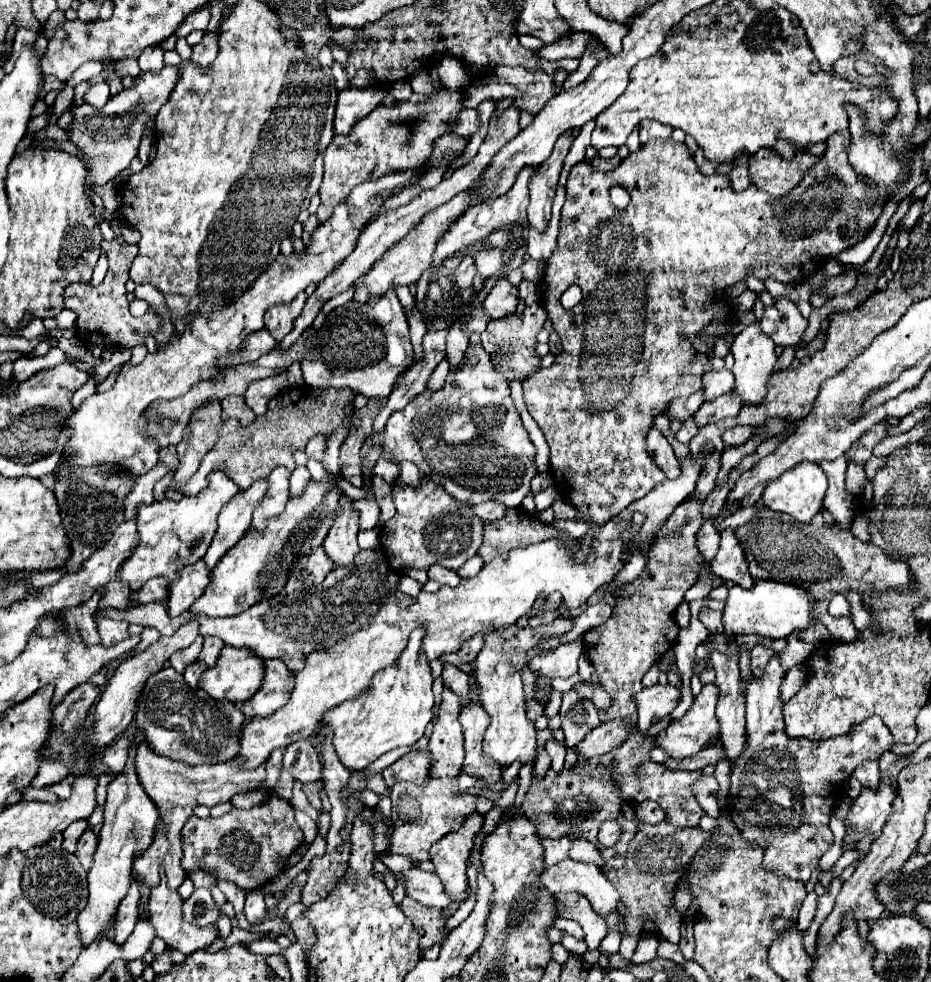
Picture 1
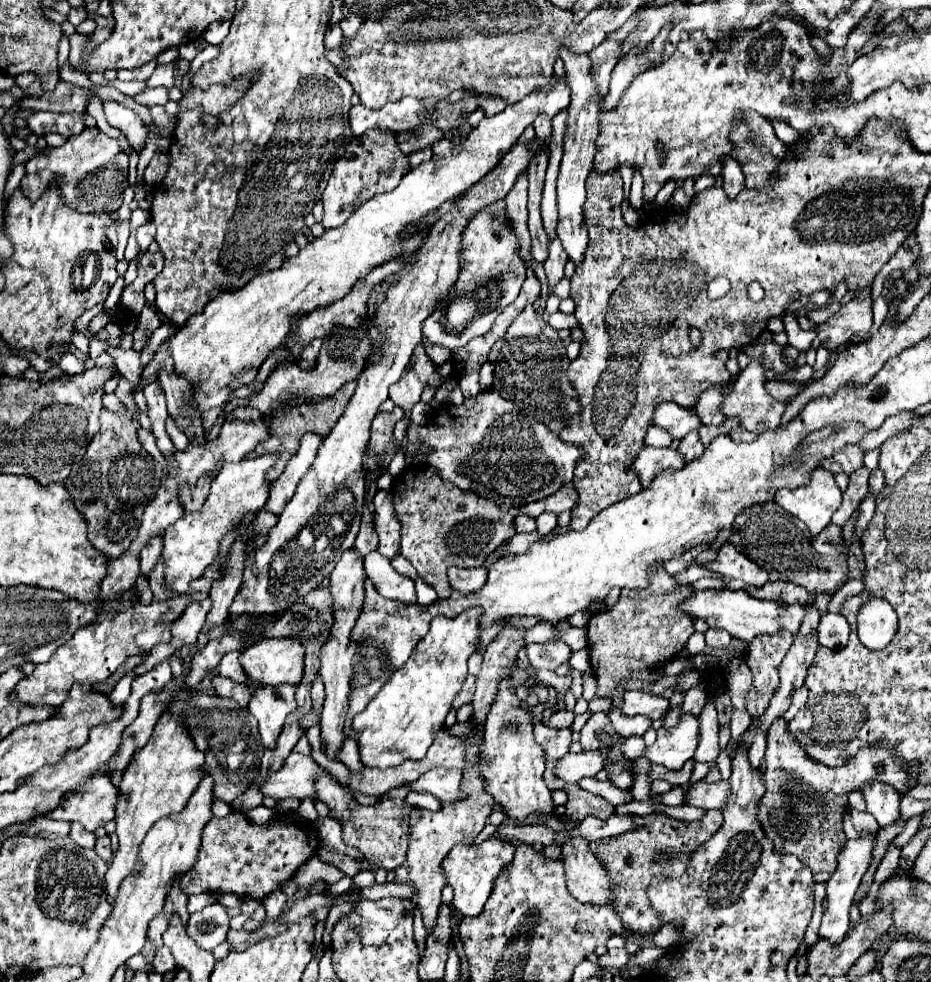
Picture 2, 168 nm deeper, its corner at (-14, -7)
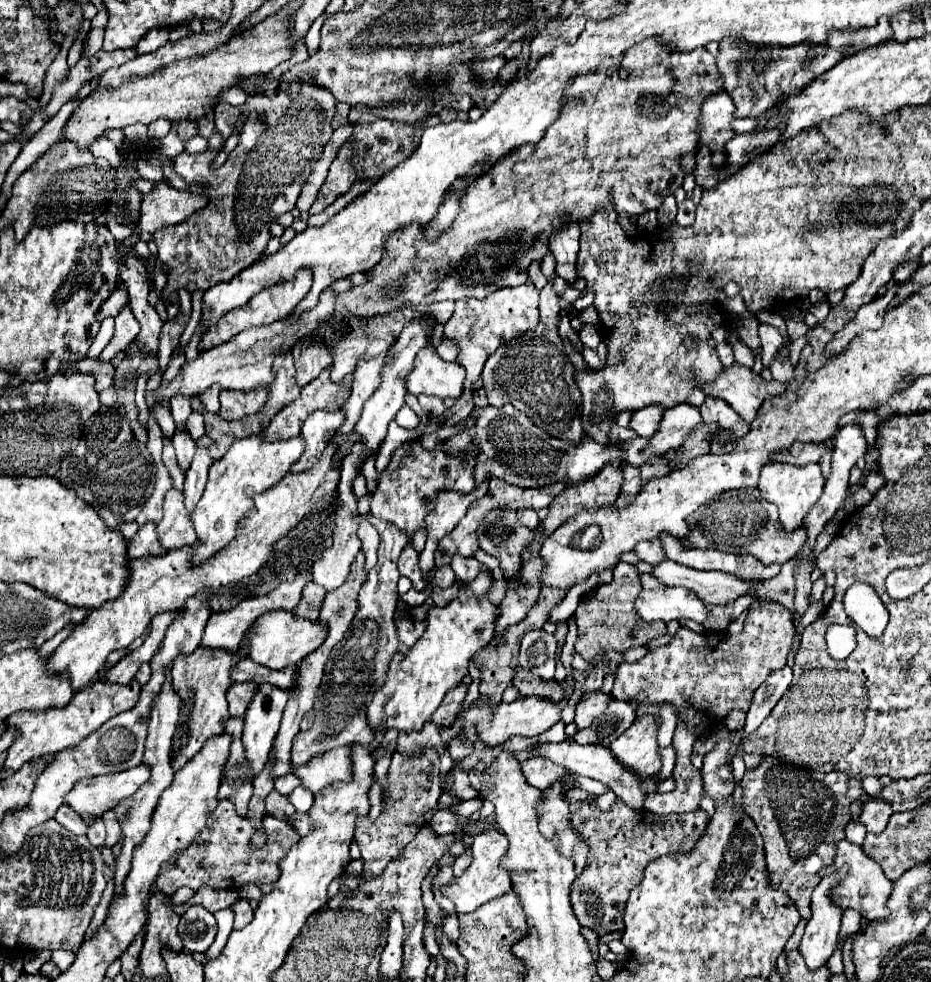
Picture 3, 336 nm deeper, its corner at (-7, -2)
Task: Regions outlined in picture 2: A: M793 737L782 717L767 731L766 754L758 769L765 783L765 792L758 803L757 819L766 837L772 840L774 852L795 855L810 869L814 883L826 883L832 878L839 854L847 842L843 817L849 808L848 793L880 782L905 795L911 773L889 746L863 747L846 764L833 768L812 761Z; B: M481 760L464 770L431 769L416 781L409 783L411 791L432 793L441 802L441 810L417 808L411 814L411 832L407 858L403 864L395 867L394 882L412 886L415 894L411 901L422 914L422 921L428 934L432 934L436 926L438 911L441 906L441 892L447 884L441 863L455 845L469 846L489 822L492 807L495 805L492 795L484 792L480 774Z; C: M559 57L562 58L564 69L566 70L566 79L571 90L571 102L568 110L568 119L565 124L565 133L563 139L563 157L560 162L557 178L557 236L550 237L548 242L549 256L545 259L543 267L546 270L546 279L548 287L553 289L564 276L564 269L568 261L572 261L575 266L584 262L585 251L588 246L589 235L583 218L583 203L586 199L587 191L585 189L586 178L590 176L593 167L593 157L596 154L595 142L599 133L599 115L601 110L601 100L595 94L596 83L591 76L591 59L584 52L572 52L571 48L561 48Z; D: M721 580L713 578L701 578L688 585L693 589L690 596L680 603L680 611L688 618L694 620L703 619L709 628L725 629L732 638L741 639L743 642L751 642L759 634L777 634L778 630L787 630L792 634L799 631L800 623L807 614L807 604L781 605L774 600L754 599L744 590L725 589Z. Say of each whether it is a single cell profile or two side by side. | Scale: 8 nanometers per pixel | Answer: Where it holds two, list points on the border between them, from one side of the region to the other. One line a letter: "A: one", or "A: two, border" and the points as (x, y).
A: one
B: two, border (463, 770), (460, 785), (466, 797), (457, 801), (441, 802)
C: two, border (555, 237), (562, 243), (563, 250), (569, 260)
D: two, border (724, 589), (706, 588), (693, 590)

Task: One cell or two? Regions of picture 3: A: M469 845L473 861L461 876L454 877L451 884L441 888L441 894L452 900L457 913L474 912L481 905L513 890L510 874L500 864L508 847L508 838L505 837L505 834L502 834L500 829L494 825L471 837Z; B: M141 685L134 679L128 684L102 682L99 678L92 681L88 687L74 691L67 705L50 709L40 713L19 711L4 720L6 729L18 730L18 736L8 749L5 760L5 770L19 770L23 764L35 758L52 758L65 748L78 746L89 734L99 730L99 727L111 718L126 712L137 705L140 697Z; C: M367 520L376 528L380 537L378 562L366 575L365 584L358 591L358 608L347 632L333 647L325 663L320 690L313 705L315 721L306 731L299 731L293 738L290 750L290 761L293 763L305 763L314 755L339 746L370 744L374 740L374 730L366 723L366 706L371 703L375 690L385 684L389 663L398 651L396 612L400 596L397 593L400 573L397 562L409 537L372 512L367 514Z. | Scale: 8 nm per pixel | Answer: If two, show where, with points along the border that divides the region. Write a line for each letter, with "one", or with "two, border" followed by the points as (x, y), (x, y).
A: one
B: one
C: one

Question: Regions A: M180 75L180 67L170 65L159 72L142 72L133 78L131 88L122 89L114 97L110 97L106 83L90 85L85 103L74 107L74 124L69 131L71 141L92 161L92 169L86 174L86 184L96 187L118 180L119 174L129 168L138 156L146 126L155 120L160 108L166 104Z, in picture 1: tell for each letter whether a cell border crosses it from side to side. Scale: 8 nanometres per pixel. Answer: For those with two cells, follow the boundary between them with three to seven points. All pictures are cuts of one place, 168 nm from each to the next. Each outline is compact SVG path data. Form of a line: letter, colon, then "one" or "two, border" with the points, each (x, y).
A: two, border (109, 96), (99, 107), (95, 107), (87, 102), (85, 103)

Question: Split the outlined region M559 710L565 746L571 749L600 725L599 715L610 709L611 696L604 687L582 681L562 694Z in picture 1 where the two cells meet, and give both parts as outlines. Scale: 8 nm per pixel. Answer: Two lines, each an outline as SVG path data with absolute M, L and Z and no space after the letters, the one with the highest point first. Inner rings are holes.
M582 681L575 686L575 689L581 697L587 697L591 700L599 714L606 713L606 710L610 709L611 696L604 690L604 687Z
M575 687L562 694L559 710L561 728L564 732L565 746L571 749L589 732L600 725L598 709L587 697L581 697Z

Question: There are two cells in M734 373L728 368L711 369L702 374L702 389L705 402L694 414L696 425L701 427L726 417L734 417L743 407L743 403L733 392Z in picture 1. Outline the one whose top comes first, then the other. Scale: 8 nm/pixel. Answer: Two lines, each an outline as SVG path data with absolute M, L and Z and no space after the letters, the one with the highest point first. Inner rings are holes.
M728 368L711 369L702 374L702 389L705 401L717 399L725 392L733 391L735 385L734 373Z
M725 392L725 395L720 395L715 400L703 402L693 418L696 425L701 427L726 417L734 417L742 407L743 403L736 398L735 392Z

